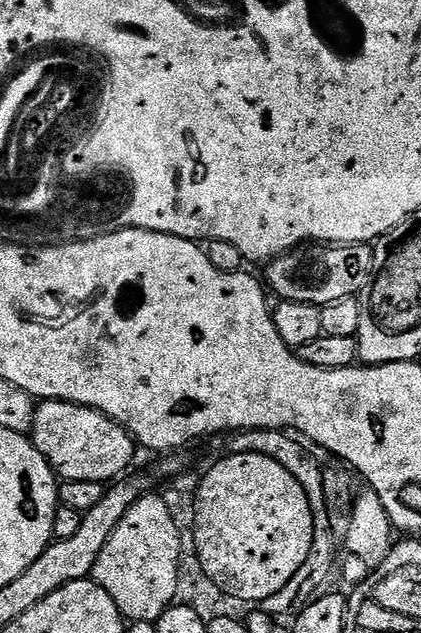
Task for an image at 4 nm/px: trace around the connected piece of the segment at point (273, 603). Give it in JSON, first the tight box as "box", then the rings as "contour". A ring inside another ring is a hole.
{"box":[225,430,337,617],"contour":[[[251,430],[230,434],[225,445],[225,451],[231,455],[238,455],[245,452],[259,452],[264,456],[277,460],[292,476],[303,486],[307,495],[308,504],[311,507],[313,521],[313,535],[311,551],[299,572],[295,573],[291,581],[283,587],[279,593],[269,597],[262,602],[260,610],[274,617],[292,616],[300,611],[306,603],[310,602],[323,588],[323,583],[328,579],[332,569],[334,572],[337,556],[335,557],[336,539],[333,538],[333,530],[327,516],[326,497],[323,496],[323,463],[320,463],[317,454],[308,444],[299,440],[296,436],[285,431],[277,430]],[[321,588],[321,589],[320,589]]]}

